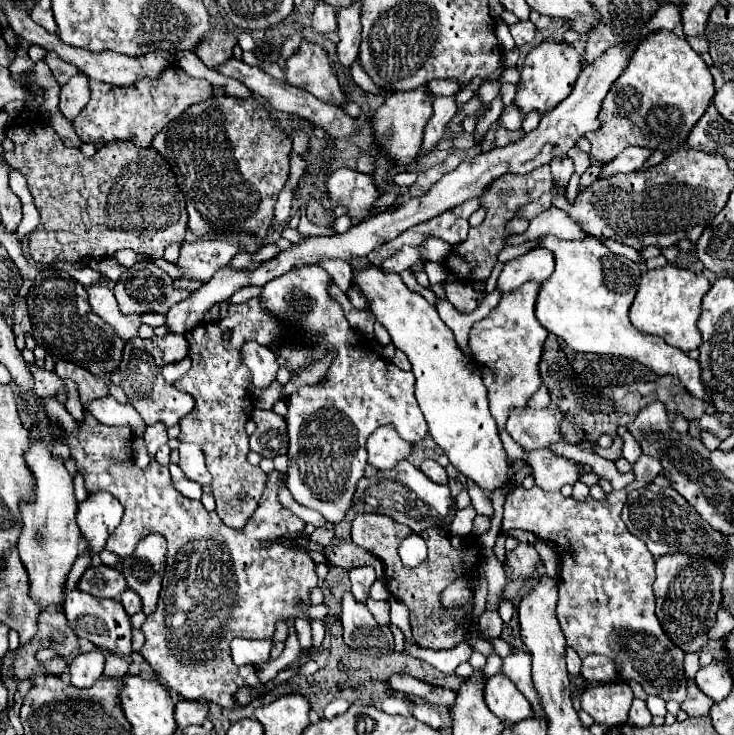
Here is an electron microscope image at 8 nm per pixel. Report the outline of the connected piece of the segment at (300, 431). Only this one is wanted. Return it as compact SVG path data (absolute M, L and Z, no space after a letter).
M303 266L299 270L291 270L285 276L279 276L263 286L259 294L259 302L263 312L271 314L279 324L285 328L293 328L301 336L299 342L281 342L275 346L277 364L281 368L287 368L291 376L299 376L303 370L311 368L319 360L327 356L327 352L335 352L335 358L331 366L327 368L327 374L323 380L319 380L315 386L303 386L297 388L287 398L287 436L289 436L289 470L287 470L287 486L293 494L293 498L323 514L325 520L337 524L343 520L347 510L351 508L351 498L355 492L357 480L365 474L367 466L367 438L377 430L379 426L393 424L395 430L411 444L419 442L427 434L427 422L417 406L415 400L415 376L411 372L399 369L392 362L385 362L381 356L373 352L369 342L361 342L359 334L351 328L347 322L343 308L337 300L331 298L329 288L333 284L333 278L323 266Z

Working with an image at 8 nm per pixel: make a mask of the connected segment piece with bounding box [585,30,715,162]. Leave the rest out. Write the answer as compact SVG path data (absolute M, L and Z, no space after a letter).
M669 30L647 34L603 100L599 112L601 128L585 136L591 142L591 156L599 162L611 162L625 146L645 146L663 152L675 150L677 144L687 140L687 134L707 110L713 94L713 76L701 54L685 38Z

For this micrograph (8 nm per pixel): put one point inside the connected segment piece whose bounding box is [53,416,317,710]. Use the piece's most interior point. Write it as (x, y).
(220, 583)

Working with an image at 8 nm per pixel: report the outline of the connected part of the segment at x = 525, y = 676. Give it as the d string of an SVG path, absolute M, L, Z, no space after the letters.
M513 648L509 656L503 658L503 670L501 670L533 704L535 716L543 716L543 710L539 706L533 682L531 682L531 654L521 648Z

